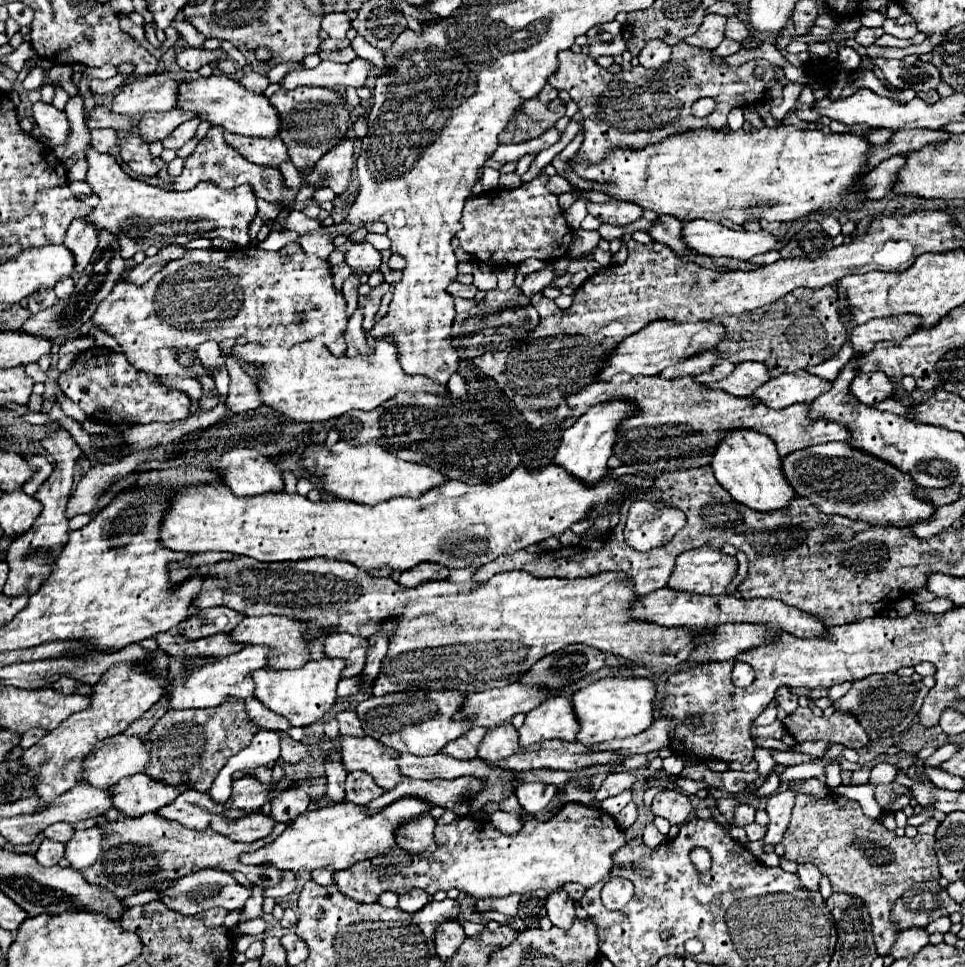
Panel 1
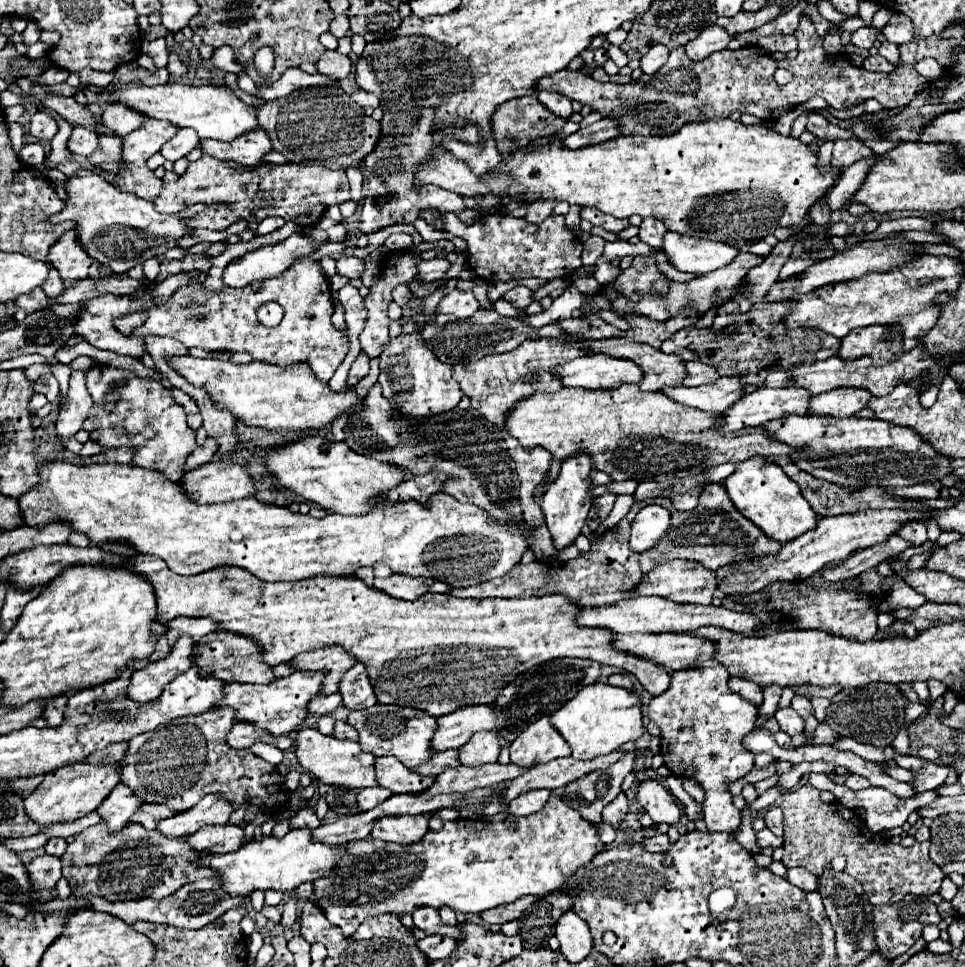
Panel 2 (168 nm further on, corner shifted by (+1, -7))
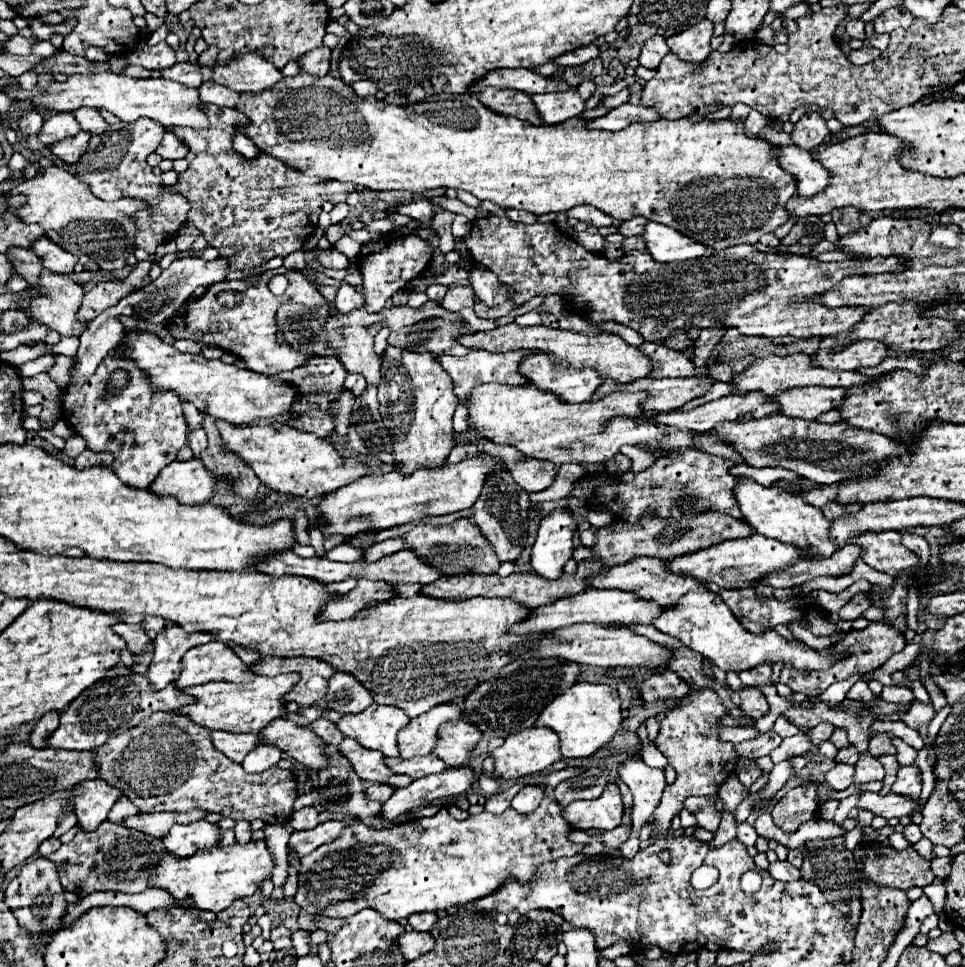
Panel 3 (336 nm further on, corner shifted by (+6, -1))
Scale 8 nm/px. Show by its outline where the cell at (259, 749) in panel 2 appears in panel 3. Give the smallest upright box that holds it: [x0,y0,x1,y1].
[241,746,281,774]

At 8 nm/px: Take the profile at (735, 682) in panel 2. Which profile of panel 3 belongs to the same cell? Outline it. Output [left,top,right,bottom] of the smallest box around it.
[739,688,769,720]

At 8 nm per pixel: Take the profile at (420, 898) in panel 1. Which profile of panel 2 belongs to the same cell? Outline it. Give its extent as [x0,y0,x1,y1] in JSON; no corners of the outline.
[412,906,460,938]

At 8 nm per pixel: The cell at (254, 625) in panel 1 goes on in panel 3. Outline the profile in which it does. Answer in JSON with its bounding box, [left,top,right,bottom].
[175,642,255,688]

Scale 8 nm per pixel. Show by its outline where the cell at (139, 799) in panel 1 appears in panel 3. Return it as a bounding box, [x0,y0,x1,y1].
[73,778,121,832]

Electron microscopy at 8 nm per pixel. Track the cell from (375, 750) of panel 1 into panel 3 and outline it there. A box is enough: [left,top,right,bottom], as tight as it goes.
[259,718,327,768]

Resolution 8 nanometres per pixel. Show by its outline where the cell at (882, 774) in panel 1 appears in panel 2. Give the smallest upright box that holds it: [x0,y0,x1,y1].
[844,774,870,790]

